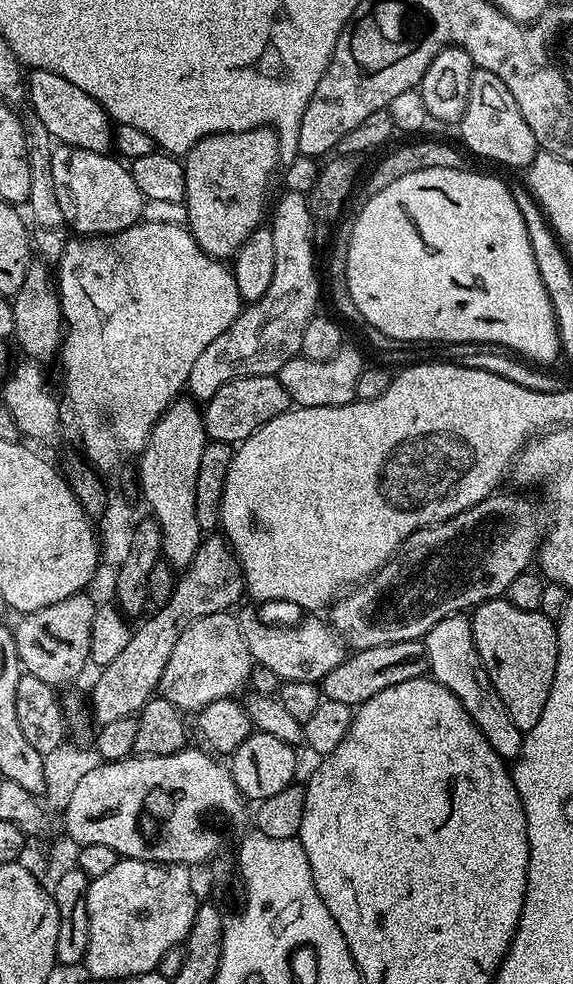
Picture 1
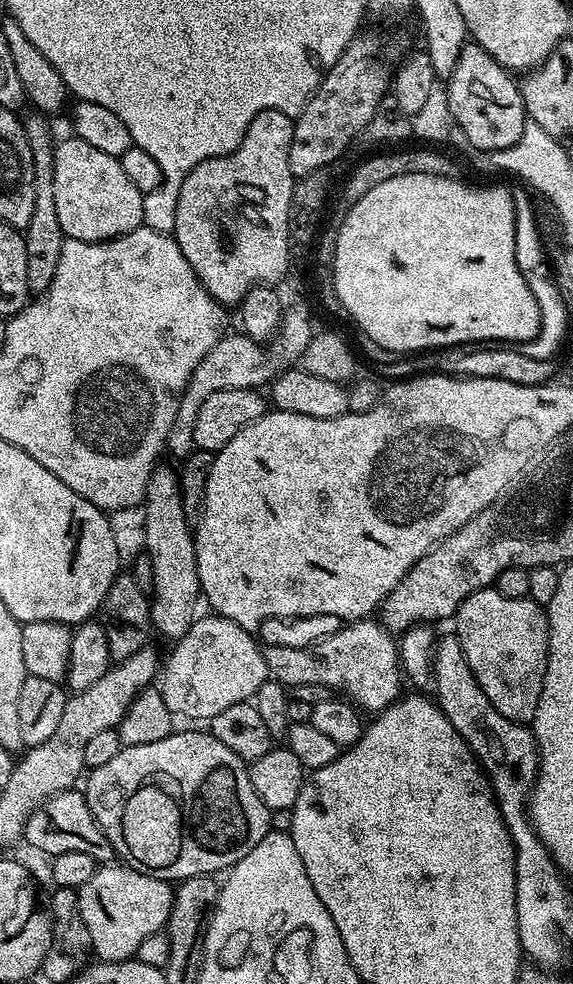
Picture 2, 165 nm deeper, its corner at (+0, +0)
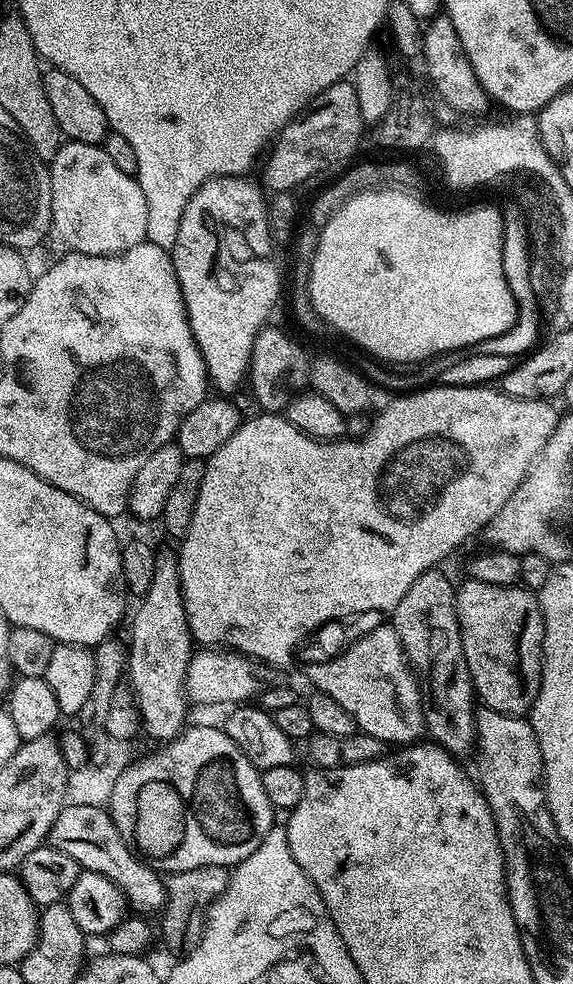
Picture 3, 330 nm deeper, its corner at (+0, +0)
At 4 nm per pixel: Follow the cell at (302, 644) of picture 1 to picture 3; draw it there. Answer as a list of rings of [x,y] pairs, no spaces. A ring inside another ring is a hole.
[[[391,626],[372,628],[365,636],[358,637],[345,652],[340,652],[329,660],[320,660],[317,664],[310,665],[308,680],[315,691],[330,694],[330,698],[334,698],[334,702],[338,702],[338,706],[342,706],[342,710],[346,710],[346,714],[354,718],[359,731],[383,740],[385,745],[411,746],[425,735],[426,697],[416,673],[408,662],[408,655],[404,653],[402,642],[395,628]]]

